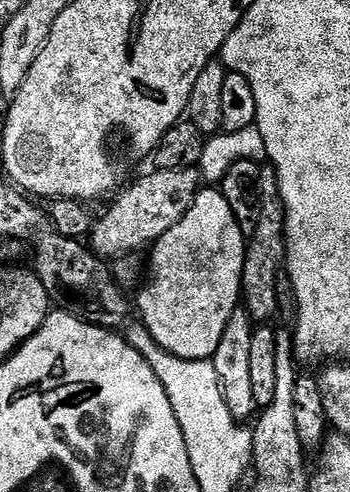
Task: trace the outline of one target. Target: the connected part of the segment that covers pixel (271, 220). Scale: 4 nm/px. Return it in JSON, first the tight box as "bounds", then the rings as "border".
{"bounds":[241,166,285,322],"border":[[[272,166],[261,168],[257,179],[257,195],[259,222],[255,222],[255,230],[247,236],[241,275],[241,300],[250,320],[269,322],[277,312],[277,275],[282,275],[285,259],[285,207],[281,201],[277,172]]]}

